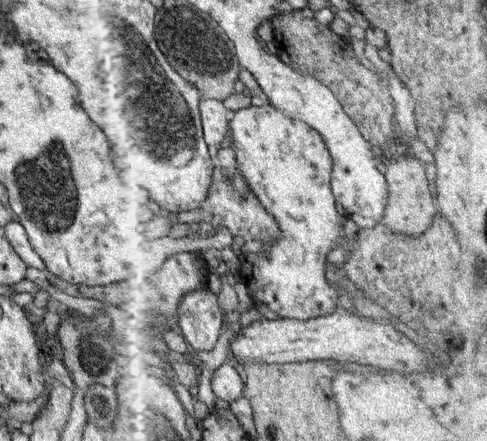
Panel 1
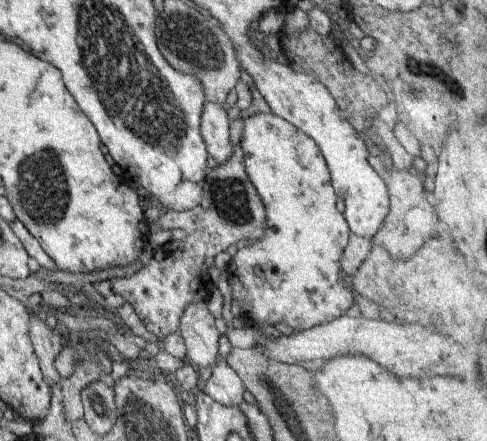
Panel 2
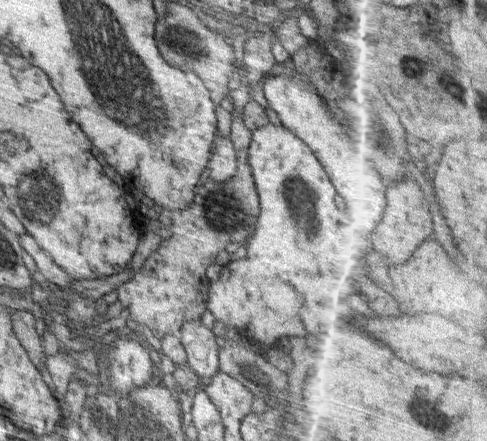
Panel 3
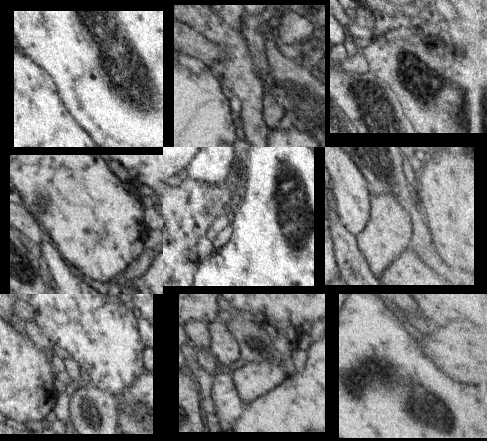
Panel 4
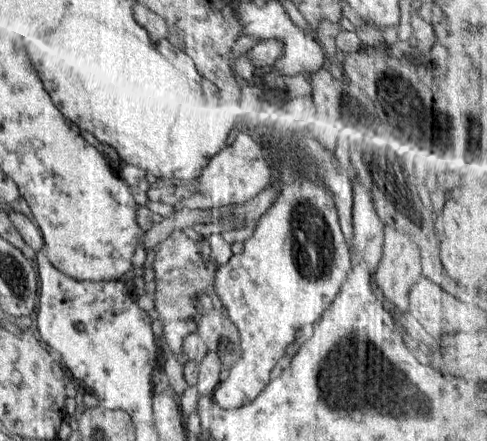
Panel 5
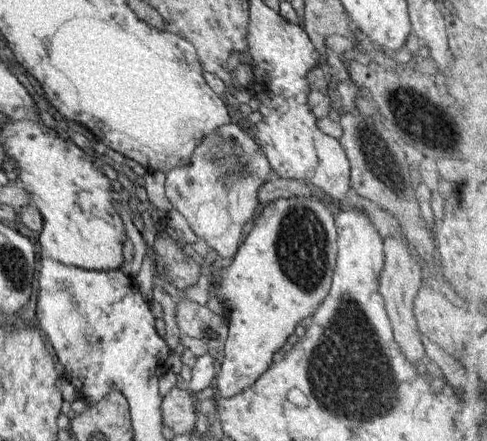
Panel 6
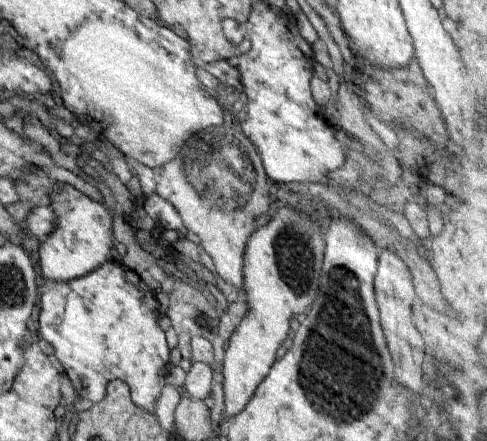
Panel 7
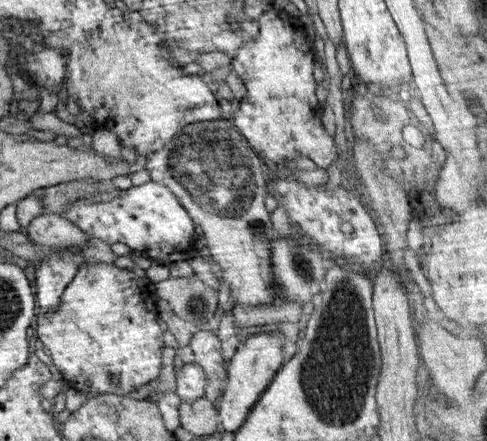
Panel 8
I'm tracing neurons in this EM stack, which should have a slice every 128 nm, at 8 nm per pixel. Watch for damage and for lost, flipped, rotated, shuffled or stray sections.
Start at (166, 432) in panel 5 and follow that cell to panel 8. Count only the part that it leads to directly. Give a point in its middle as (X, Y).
(201, 419)

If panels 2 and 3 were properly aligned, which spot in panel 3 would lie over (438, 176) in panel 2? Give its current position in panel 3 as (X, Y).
(439, 169)

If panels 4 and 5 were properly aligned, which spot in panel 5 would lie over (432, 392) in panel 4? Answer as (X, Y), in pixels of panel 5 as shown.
(421, 392)

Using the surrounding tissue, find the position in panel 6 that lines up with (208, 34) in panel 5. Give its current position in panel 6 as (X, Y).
(221, 38)

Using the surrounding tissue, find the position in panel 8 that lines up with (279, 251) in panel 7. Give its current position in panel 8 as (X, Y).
(287, 247)

